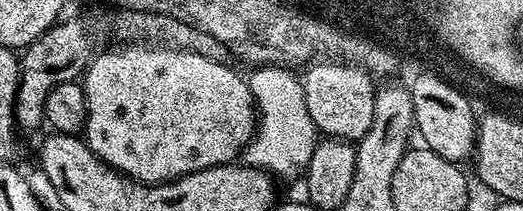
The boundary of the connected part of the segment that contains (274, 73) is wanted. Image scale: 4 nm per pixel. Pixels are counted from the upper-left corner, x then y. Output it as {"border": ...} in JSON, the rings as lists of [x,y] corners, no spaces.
{"border":[[[269,68],[257,70],[248,75],[249,90],[253,94],[256,109],[259,111],[259,125],[256,127],[253,140],[245,147],[243,158],[250,166],[256,166],[272,175],[300,175],[309,165],[313,149],[319,141],[317,125],[307,112],[305,87],[302,79],[297,78],[290,69]]]}

